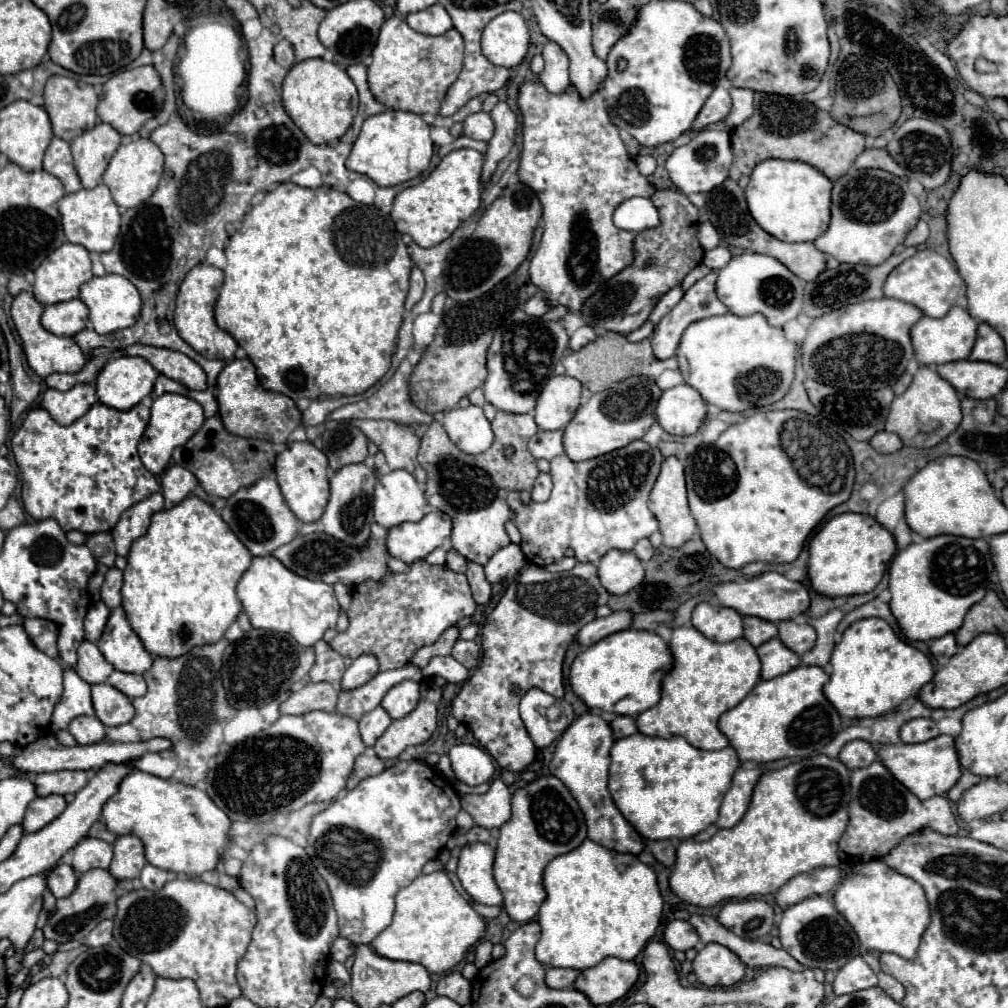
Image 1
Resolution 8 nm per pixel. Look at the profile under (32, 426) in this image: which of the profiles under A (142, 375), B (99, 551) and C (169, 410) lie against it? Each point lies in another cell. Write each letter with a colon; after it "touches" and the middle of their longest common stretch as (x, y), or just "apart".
A: touches (119, 409)
B: touches (97, 532)
C: touches (140, 456)

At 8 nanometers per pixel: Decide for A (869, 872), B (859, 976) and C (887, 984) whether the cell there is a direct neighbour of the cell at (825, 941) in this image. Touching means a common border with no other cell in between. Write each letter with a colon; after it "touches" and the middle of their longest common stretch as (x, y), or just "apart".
A: touches (847, 921)
B: touches (846, 963)
C: apart

